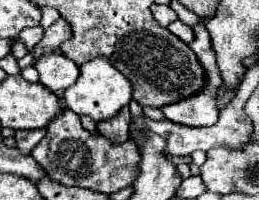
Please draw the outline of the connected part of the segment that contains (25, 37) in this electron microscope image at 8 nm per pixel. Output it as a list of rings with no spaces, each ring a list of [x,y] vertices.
[[[35,26],[35,28],[27,28],[27,30],[23,30],[19,38],[27,44],[27,48],[33,48],[33,46],[37,44],[37,40],[41,38],[41,34],[43,34],[43,28],[41,28],[41,26]]]

